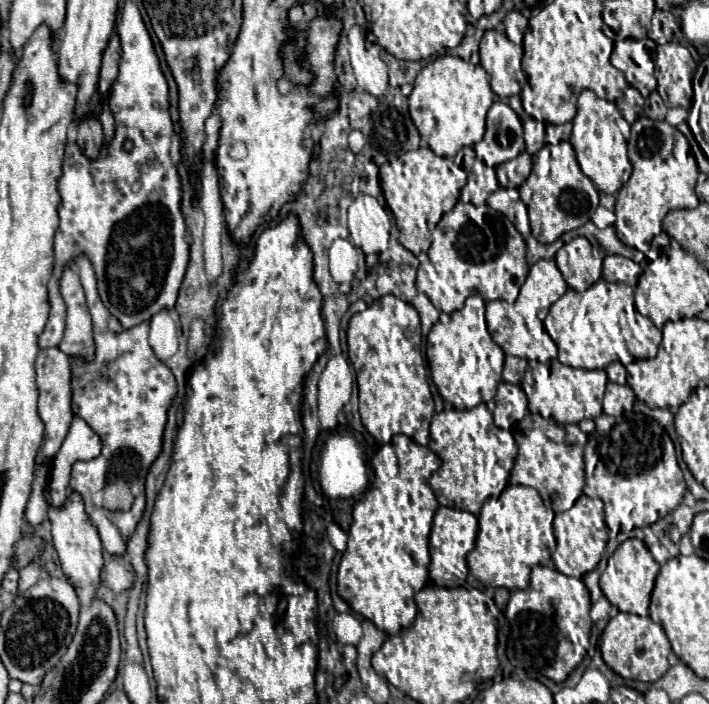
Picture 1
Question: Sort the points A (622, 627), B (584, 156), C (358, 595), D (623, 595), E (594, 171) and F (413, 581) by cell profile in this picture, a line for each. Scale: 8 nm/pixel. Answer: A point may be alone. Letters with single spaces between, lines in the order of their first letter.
A
B E
C F
D

